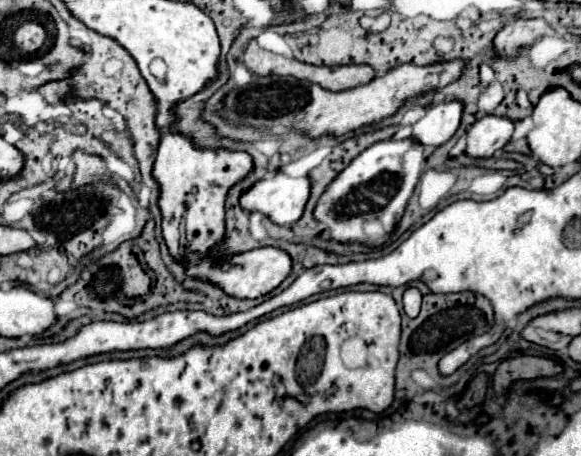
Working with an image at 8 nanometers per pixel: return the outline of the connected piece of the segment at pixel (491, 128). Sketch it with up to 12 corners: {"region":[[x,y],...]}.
{"region":[[487,115],[467,129],[465,153],[493,157],[513,135],[509,119]]}

